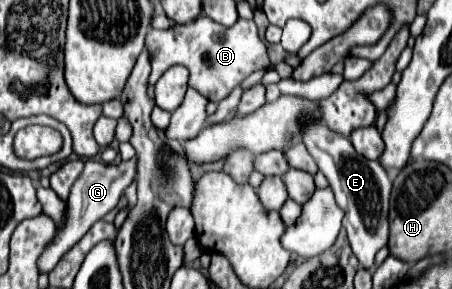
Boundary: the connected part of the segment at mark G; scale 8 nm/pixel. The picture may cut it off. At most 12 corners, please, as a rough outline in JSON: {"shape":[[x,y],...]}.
{"shape":[[138,156],[86,162],[68,198],[66,228],[40,256],[50,272],[136,178]]}

